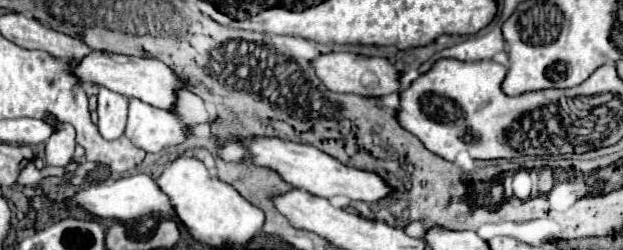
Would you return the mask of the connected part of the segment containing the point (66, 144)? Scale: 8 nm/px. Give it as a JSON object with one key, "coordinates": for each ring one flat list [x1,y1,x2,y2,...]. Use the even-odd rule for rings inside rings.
{"coordinates":[[57,124,57,132,45,142,45,162,49,166,67,168,75,152,75,130,69,124]]}

